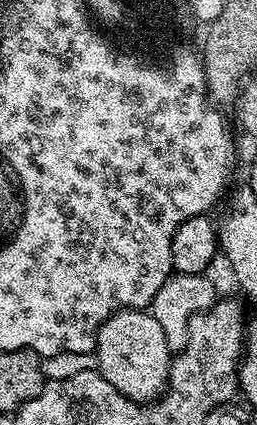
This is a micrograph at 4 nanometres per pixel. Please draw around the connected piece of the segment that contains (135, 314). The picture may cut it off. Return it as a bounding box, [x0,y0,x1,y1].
[94,308,172,404]

